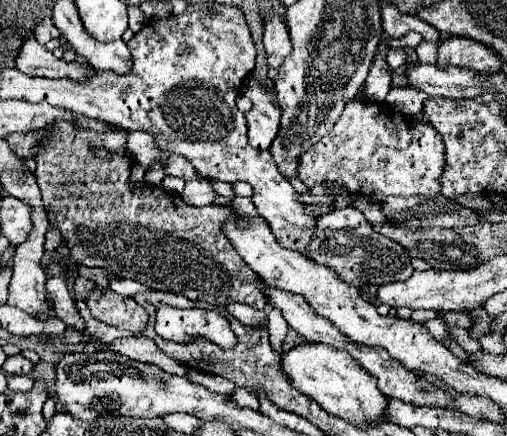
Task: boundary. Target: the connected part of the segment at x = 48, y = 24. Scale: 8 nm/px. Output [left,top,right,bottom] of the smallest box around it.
[35,20,59,44]

